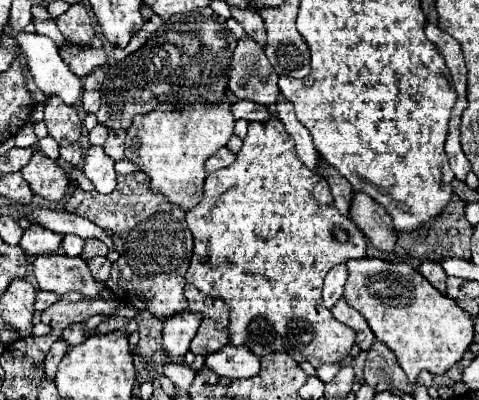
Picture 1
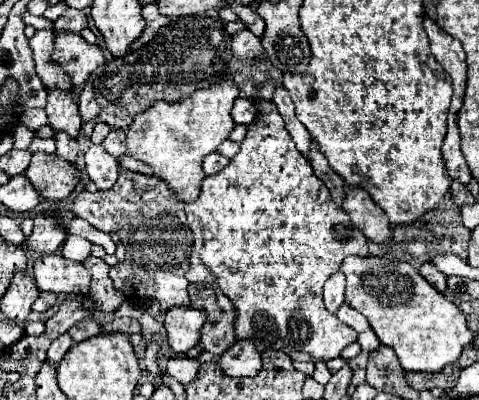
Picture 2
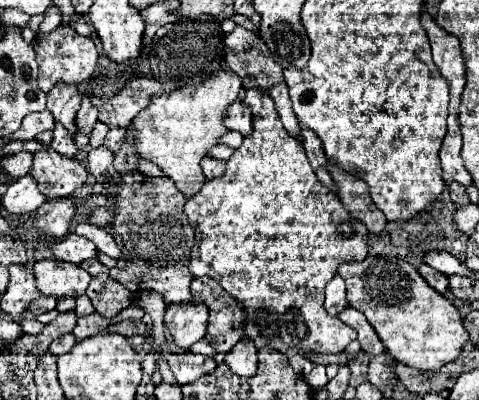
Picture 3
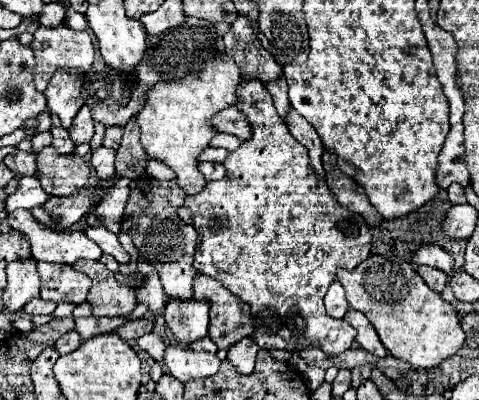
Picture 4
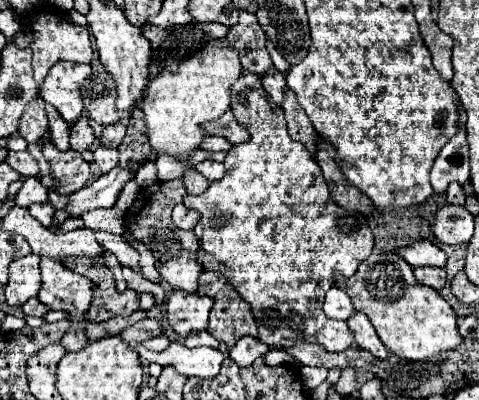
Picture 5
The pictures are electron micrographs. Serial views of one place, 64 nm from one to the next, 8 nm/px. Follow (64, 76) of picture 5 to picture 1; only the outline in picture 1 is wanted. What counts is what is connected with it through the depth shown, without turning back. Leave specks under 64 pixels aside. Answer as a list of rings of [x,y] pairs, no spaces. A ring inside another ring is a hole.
[[[58,96],[48,98],[44,110],[44,122],[48,126],[48,134],[54,140],[76,142],[82,134],[82,120],[78,118],[76,106],[64,104]]]

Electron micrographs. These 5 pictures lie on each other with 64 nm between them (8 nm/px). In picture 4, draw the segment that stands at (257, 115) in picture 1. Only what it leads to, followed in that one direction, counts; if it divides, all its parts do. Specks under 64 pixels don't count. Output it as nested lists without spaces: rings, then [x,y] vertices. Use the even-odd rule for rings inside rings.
[[[230,106],[226,108],[224,112],[220,112],[220,116],[212,118],[212,128],[216,132],[226,132],[226,134],[234,134],[240,142],[248,140],[250,138],[250,128],[248,128],[248,122],[244,120],[244,116],[240,116],[238,108],[236,106]]]

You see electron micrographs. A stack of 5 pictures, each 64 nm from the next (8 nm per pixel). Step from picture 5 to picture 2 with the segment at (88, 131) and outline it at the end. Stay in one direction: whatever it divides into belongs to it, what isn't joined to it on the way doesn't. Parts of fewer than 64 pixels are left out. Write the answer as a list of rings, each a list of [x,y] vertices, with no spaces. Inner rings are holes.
[[[86,84],[84,92],[80,92],[80,108],[78,110],[80,110],[80,118],[82,118],[84,124],[94,120],[98,116],[100,106],[94,100],[94,88],[92,88],[92,84]]]

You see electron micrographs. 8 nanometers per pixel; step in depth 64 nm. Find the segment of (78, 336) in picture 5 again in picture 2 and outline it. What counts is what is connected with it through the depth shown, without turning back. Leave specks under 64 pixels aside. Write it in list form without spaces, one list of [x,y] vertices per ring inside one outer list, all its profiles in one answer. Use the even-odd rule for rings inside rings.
[[[44,254],[34,262],[34,280],[38,290],[56,294],[86,294],[90,288],[90,272],[76,262],[58,258],[58,254]],[[56,338],[48,348],[48,360],[52,360],[52,364],[58,364],[64,358],[64,354],[72,348],[72,344],[72,338]]]

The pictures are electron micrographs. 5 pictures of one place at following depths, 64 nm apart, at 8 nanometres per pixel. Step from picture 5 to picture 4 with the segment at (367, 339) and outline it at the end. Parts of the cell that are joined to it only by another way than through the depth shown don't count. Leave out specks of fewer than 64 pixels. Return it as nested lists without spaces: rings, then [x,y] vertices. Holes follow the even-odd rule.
[[[350,310],[350,312],[344,316],[344,320],[346,320],[350,326],[356,328],[356,332],[358,332],[358,334],[356,334],[356,342],[358,342],[364,350],[370,350],[372,354],[376,354],[376,356],[380,356],[380,358],[384,358],[384,356],[388,354],[388,350],[384,348],[384,344],[380,342],[376,330],[372,328],[372,324],[368,322],[368,318],[366,318],[364,314],[358,314],[358,312]]]

